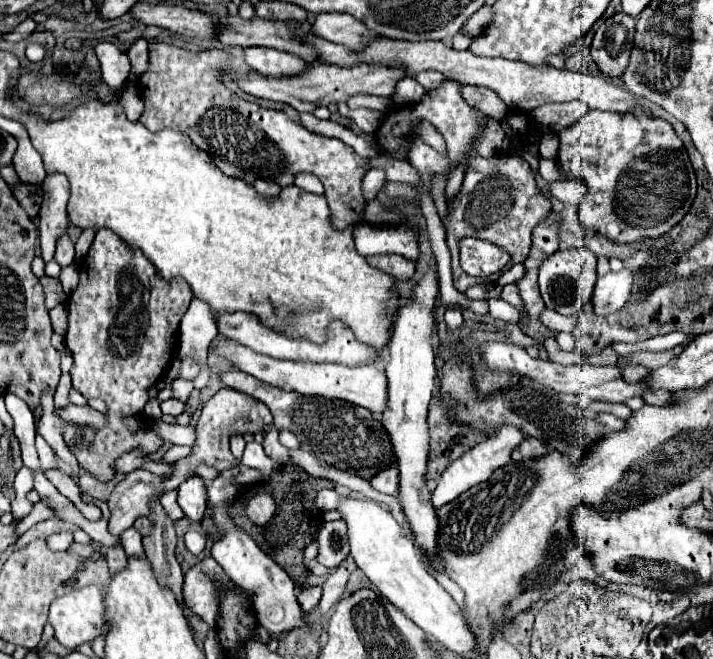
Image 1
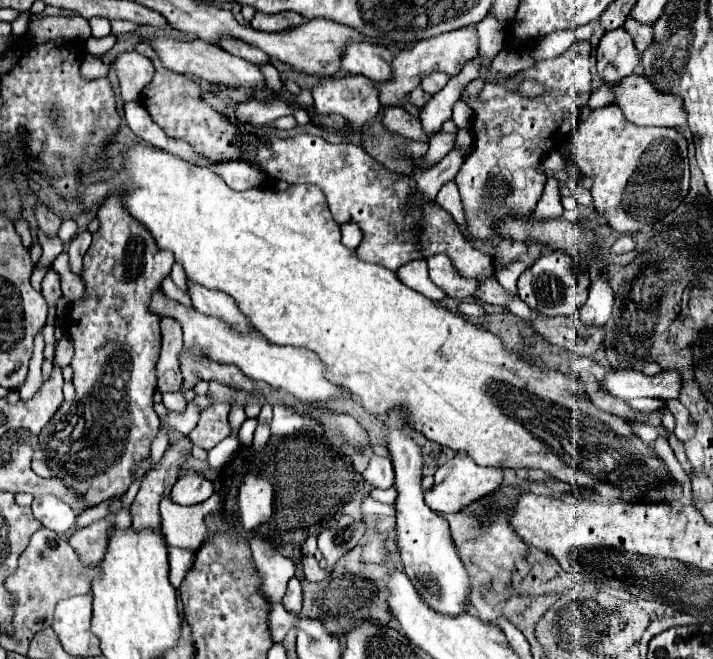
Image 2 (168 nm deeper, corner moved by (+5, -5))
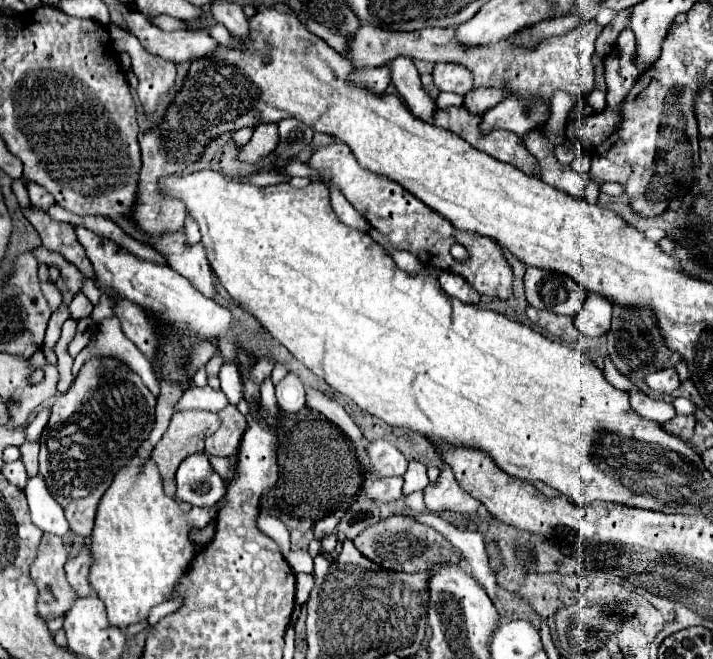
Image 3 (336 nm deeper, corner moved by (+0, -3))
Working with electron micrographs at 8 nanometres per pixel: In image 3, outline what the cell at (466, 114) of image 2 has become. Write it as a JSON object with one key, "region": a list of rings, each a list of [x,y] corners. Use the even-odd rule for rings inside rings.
{"region":[[[435,64],[433,70],[433,82],[441,92],[455,92],[459,96],[465,96],[471,90],[469,70],[457,64]]]}

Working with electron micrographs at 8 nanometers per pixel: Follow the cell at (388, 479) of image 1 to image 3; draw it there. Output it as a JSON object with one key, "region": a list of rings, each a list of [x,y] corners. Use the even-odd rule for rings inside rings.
{"region":[[[377,440],[369,444],[369,462],[377,470],[379,476],[403,476],[407,470],[405,456],[385,440]]]}

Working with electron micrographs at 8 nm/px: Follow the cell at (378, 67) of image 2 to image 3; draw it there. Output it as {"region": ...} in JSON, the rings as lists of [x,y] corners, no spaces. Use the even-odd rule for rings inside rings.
{"region":[[[397,56],[385,66],[391,70],[391,82],[395,84],[397,92],[403,96],[409,110],[417,118],[429,122],[429,118],[433,118],[435,100],[423,90],[415,64],[405,56]]]}

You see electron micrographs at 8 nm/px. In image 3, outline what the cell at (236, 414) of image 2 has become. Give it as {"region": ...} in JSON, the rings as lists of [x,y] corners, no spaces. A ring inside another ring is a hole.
{"region":[[[223,364],[219,372],[221,380],[221,390],[227,396],[229,404],[237,406],[243,400],[243,384],[241,384],[241,374],[235,364]]]}

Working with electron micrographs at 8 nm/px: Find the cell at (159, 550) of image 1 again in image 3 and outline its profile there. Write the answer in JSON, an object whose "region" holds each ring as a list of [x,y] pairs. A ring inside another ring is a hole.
{"region":[[[189,410],[175,412],[169,424],[169,430],[153,448],[153,462],[159,468],[161,480],[175,480],[179,464],[193,454],[201,454],[203,442],[219,428],[219,418],[213,412]]]}

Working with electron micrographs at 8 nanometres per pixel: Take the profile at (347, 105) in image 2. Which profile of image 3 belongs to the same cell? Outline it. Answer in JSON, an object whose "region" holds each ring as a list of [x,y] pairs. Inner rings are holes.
{"region":[[[379,66],[379,68],[373,68],[373,70],[359,70],[359,72],[349,76],[349,84],[365,88],[367,92],[377,94],[377,96],[385,94],[385,90],[389,86],[389,80],[391,78],[389,78],[387,66]]]}

